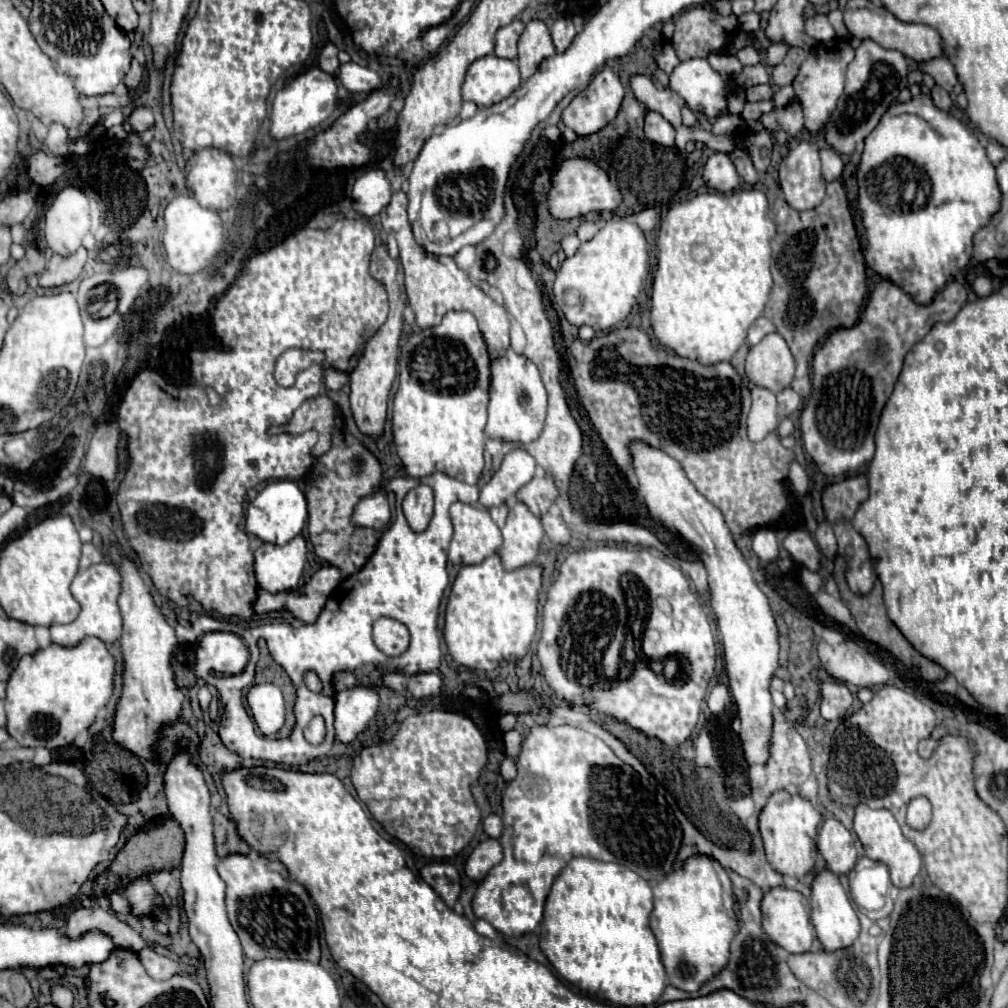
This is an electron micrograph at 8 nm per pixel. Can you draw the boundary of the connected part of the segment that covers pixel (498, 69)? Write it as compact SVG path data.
M486 55L476 59L462 87L462 97L474 101L480 107L488 107L506 99L514 89L520 87L520 69L510 59Z

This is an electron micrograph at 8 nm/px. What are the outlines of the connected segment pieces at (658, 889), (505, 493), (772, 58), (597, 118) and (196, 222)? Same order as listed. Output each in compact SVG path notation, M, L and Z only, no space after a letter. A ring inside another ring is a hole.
M694 855L686 859L682 869L672 871L654 887L650 929L658 941L670 983L682 991L698 991L728 963L730 941L738 929L726 871L712 857Z
M514 449L504 455L502 465L492 479L480 491L480 503L488 509L514 497L522 485L526 485L536 473L534 457L524 449Z
M778 41L778 43L772 43L766 51L764 51L764 57L766 57L766 63L768 65L778 65L782 59L784 59L784 55L788 53L788 45L786 43L782 43L782 41Z
M610 67L594 75L590 85L578 93L562 111L562 121L576 135L592 135L606 127L618 113L624 87Z
M178 195L174 197L164 211L164 247L168 253L170 265L186 275L202 271L208 261L222 249L224 243L224 227L222 219L214 209L204 209L194 197Z

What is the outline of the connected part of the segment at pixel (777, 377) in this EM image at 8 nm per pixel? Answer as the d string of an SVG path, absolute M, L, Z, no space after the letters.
M770 333L758 345L750 347L746 373L750 381L772 389L772 393L790 387L794 377L794 359L786 341L778 333Z

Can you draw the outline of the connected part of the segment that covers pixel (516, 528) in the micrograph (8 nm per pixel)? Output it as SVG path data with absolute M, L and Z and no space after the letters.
M516 501L502 527L502 549L498 551L506 569L516 569L534 563L544 529L540 517L536 517L522 501Z

